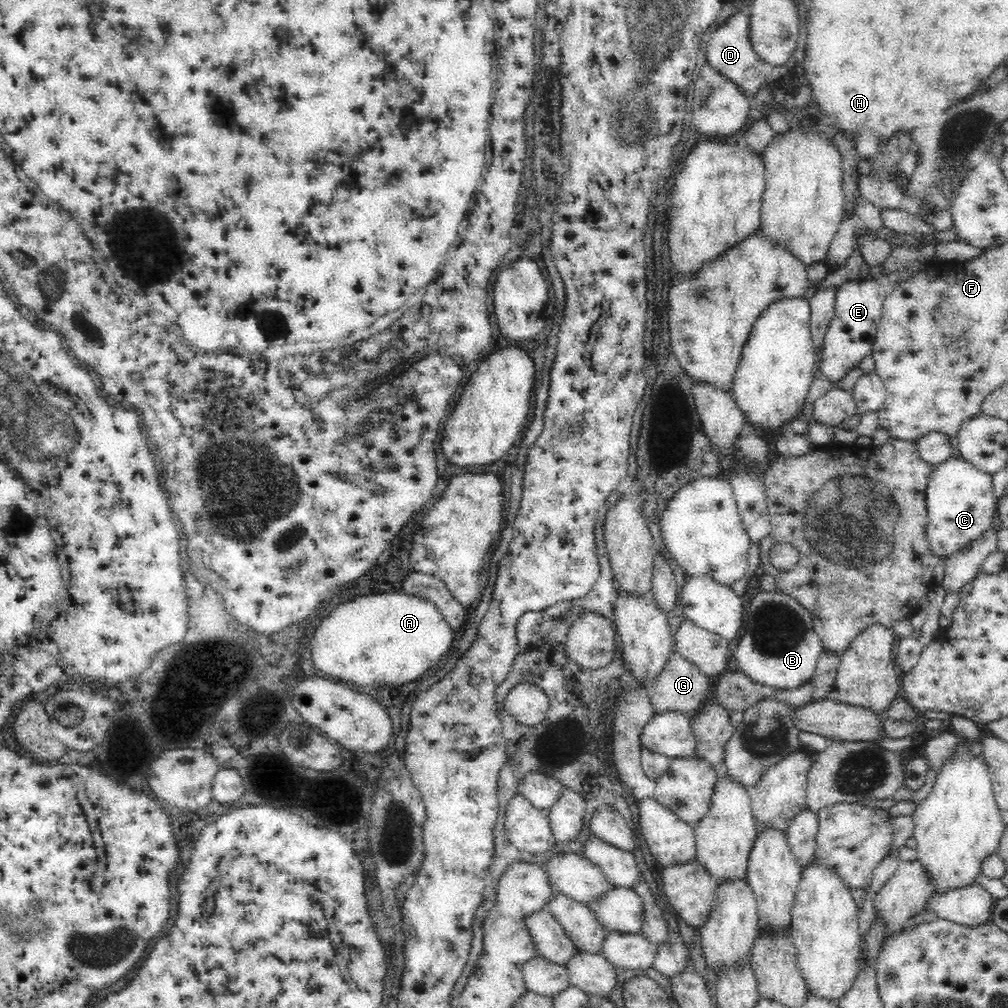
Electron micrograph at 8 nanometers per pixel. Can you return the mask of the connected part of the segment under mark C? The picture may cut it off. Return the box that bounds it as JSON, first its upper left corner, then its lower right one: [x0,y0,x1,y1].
[925,457,997,562]

